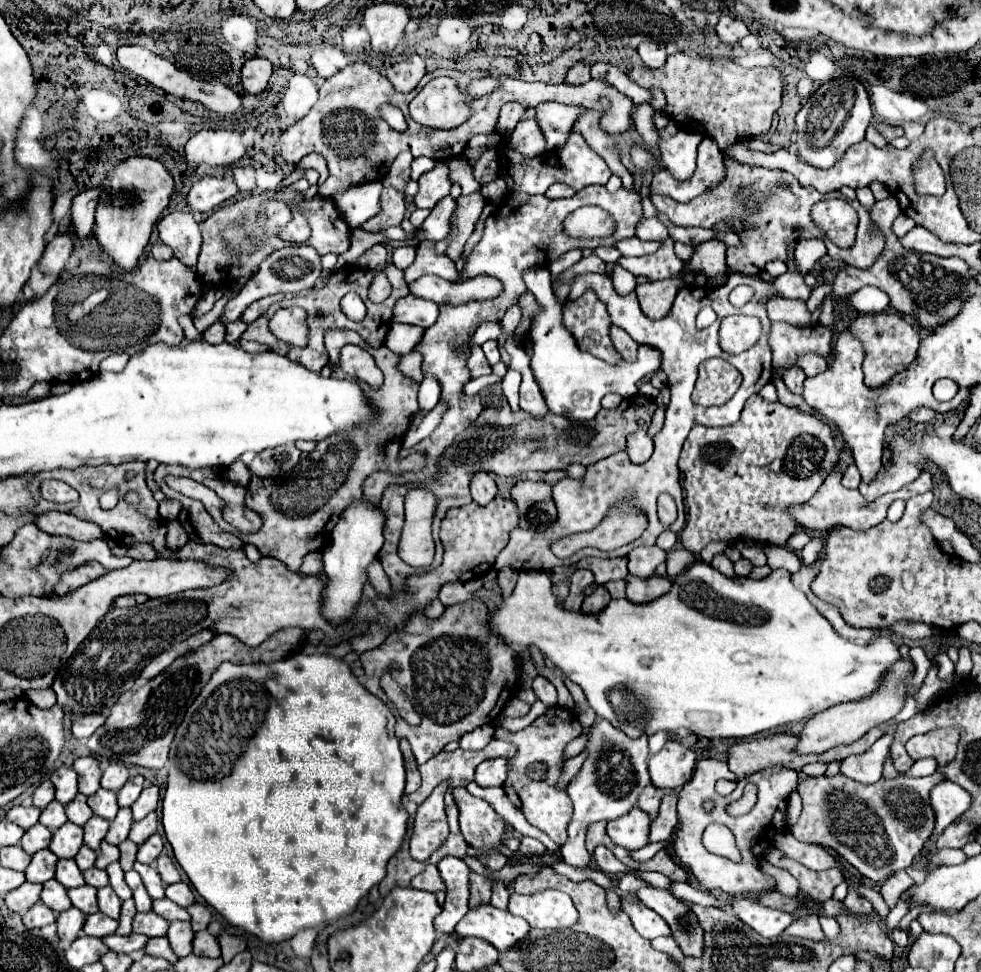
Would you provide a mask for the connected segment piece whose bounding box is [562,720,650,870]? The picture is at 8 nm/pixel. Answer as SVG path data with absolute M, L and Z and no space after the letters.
M598 720L590 730L590 740L586 748L590 756L586 758L574 780L568 784L568 794L574 802L574 816L568 826L568 840L562 846L564 862L580 870L592 868L592 856L584 846L588 824L624 816L628 810L634 808L640 792L650 784L646 766L646 758L650 754L646 734L630 740L626 734L620 734L620 730L616 730L610 722Z

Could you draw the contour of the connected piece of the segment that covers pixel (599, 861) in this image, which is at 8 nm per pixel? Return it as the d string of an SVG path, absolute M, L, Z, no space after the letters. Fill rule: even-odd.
M603 845L596 846L596 850L594 850L594 862L596 862L596 866L598 866L602 872L608 872L608 874L626 874L626 872L630 872L630 874L636 874L636 876L638 876L636 870L630 870L628 866L624 866L624 864Z

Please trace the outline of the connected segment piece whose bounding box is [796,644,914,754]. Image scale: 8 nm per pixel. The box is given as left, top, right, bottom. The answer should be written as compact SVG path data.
M902 644L899 647L899 652L902 654L902 660L884 676L884 682L878 690L878 694L874 694L872 698L864 698L860 702L846 702L846 704L838 704L838 706L832 706L820 714L816 714L814 718L810 718L800 736L798 736L798 744L796 744L796 752L798 754L822 754L838 744L850 744L850 742L856 742L858 738L862 738L870 728L890 720L892 716L896 716L902 706L904 706L904 694L906 694L906 686L908 686L908 680L912 678L914 674L914 662L910 660L908 656L908 646Z

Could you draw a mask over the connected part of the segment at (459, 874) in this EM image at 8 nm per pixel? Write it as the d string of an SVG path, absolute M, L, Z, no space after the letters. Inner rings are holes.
M446 856L438 864L440 876L446 884L446 904L442 906L442 914L436 918L434 926L438 936L454 930L456 922L468 912L470 898L470 868L464 860Z

